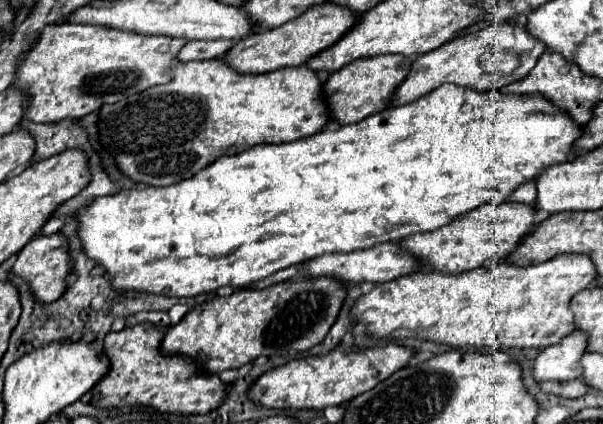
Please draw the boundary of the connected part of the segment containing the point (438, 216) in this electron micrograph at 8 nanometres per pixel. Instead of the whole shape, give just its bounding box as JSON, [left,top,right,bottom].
[76,84,582,298]

